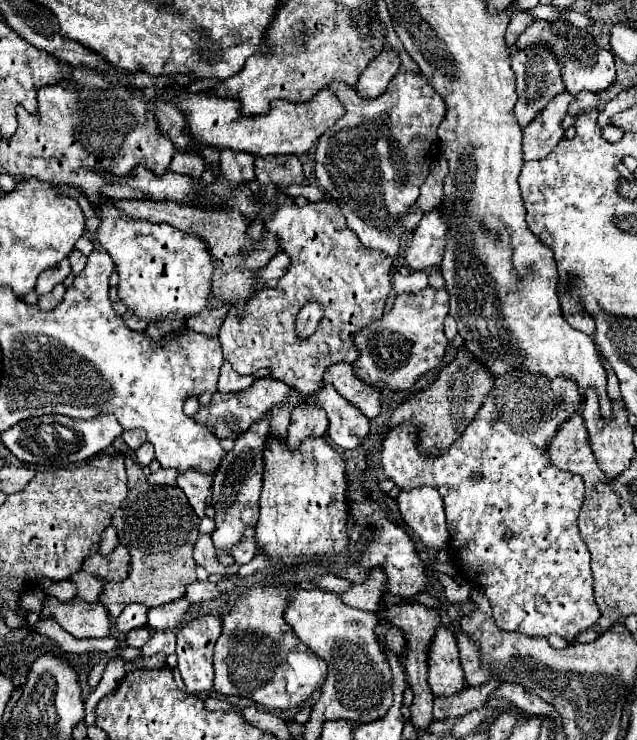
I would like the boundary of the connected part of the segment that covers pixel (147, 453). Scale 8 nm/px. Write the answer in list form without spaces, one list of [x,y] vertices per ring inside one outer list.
[[[146,441],[146,443],[142,443],[142,445],[136,449],[136,461],[138,461],[142,467],[146,467],[152,459],[154,459],[154,447]]]

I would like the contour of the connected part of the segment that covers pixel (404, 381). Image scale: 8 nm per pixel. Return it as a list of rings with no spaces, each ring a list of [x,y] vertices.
[[[426,287],[420,293],[400,293],[394,301],[392,311],[386,313],[382,321],[372,323],[368,329],[356,335],[356,349],[360,351],[360,359],[354,363],[356,377],[380,389],[396,389],[396,391],[410,389],[422,373],[436,369],[444,357],[446,345],[448,345],[448,339],[444,335],[446,315],[448,315],[448,291],[446,289],[434,291],[432,287]]]

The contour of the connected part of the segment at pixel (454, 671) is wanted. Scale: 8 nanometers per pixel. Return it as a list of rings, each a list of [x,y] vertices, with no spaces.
[[[444,625],[436,627],[436,633],[434,633],[434,637],[430,641],[430,647],[428,647],[428,659],[426,659],[428,661],[428,685],[432,687],[432,693],[436,697],[440,697],[440,695],[454,695],[460,689],[464,689],[464,671],[462,671],[460,661],[458,661],[458,647],[454,643],[440,643],[440,645],[436,645],[436,639],[456,639],[456,637]]]

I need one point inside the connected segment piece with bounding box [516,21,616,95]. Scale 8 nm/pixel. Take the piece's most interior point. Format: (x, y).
(585, 67)

